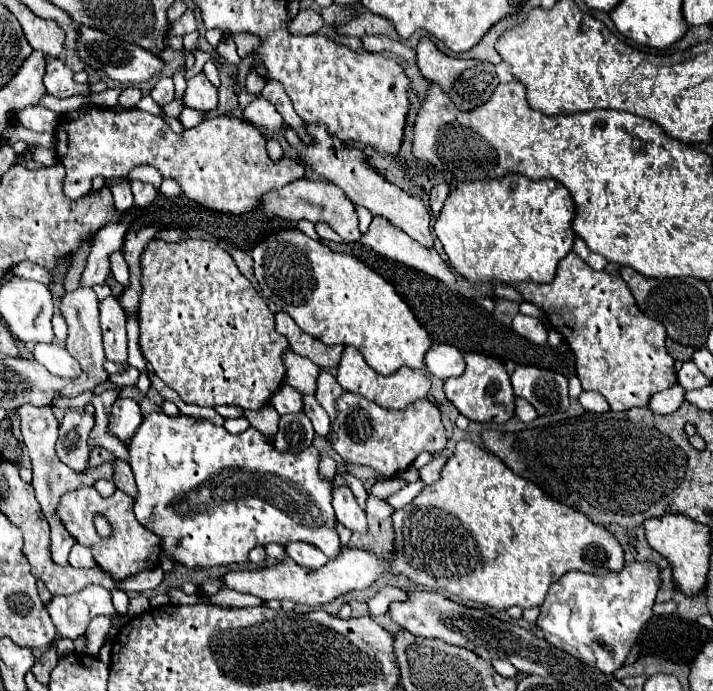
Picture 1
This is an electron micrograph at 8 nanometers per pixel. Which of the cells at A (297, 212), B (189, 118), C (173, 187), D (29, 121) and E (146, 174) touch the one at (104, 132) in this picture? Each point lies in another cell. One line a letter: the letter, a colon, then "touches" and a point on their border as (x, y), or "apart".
A: touches (275, 189)
B: touches (195, 125)
C: touches (178, 183)
D: touches (56, 124)
E: touches (146, 164)

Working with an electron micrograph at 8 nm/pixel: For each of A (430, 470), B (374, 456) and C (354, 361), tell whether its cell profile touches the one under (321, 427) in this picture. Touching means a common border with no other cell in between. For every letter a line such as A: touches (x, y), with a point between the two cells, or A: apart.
A: apart
B: touches (325, 411)
C: apart

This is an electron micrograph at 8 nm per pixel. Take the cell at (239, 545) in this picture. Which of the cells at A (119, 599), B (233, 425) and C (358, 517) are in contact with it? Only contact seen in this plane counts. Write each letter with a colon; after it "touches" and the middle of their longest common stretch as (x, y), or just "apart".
A: apart
B: touches (235, 433)
C: touches (332, 506)

